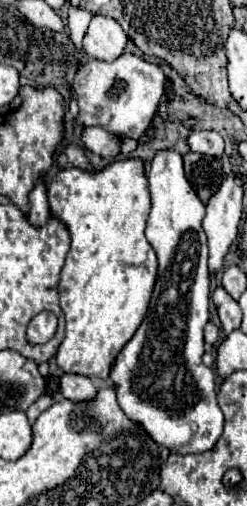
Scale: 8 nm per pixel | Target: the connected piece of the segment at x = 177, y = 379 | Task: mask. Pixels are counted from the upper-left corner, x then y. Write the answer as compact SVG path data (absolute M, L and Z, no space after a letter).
M158 151L148 171L148 189L152 197L152 209L146 225L146 239L158 257L158 279L150 299L148 313L116 357L110 369L110 383L118 393L118 405L130 417L138 421L160 447L180 453L206 453L222 435L222 411L216 401L214 371L202 363L204 355L204 325L208 323L208 297L210 297L210 271L208 271L208 245L202 229L204 203L186 181L182 169L182 157L176 151Z

